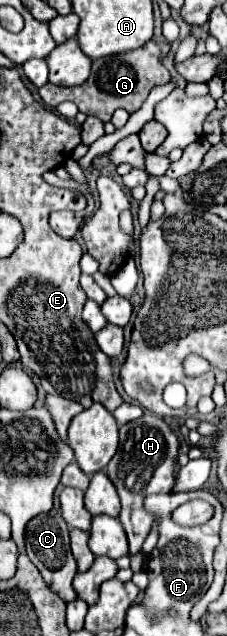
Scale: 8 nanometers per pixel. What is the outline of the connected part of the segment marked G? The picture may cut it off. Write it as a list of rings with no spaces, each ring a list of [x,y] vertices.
[[[151,39],[139,49],[95,59],[93,69],[91,69],[91,77],[83,85],[79,85],[79,87],[59,87],[59,85],[53,85],[53,83],[45,83],[39,89],[39,95],[41,95],[43,103],[51,109],[55,109],[63,101],[73,101],[73,103],[77,103],[81,113],[95,115],[103,123],[109,123],[115,109],[123,107],[129,113],[137,111],[143,105],[143,101],[147,99],[149,91],[155,85],[163,85],[167,81],[171,81],[171,75],[163,67],[163,55],[161,55],[159,45]]]

